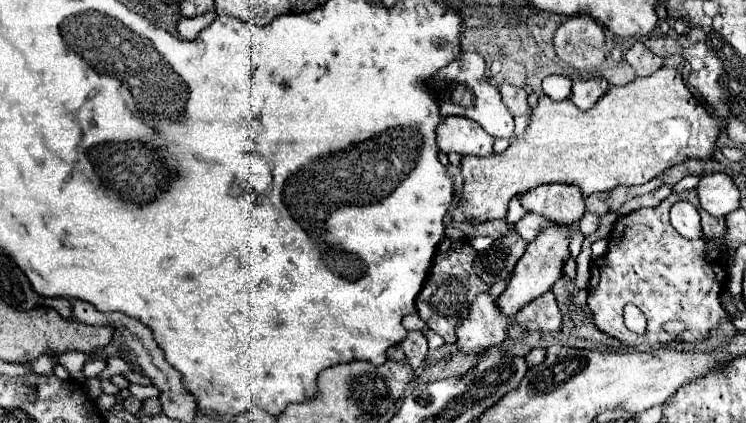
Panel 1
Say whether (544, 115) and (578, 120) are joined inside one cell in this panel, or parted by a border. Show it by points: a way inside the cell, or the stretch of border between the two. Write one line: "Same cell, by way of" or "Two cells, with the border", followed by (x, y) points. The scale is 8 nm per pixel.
Same cell, by way of (561, 119)

